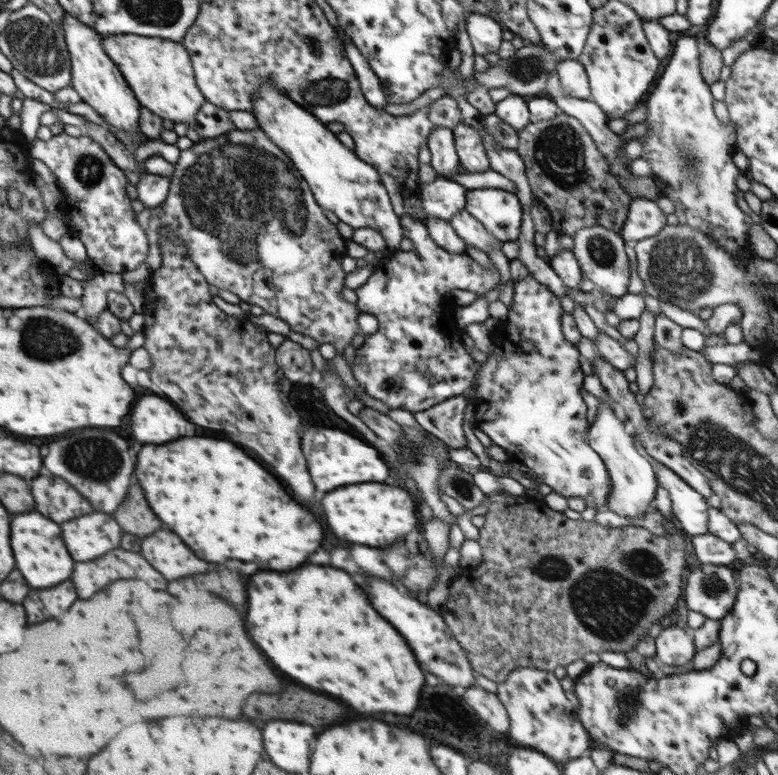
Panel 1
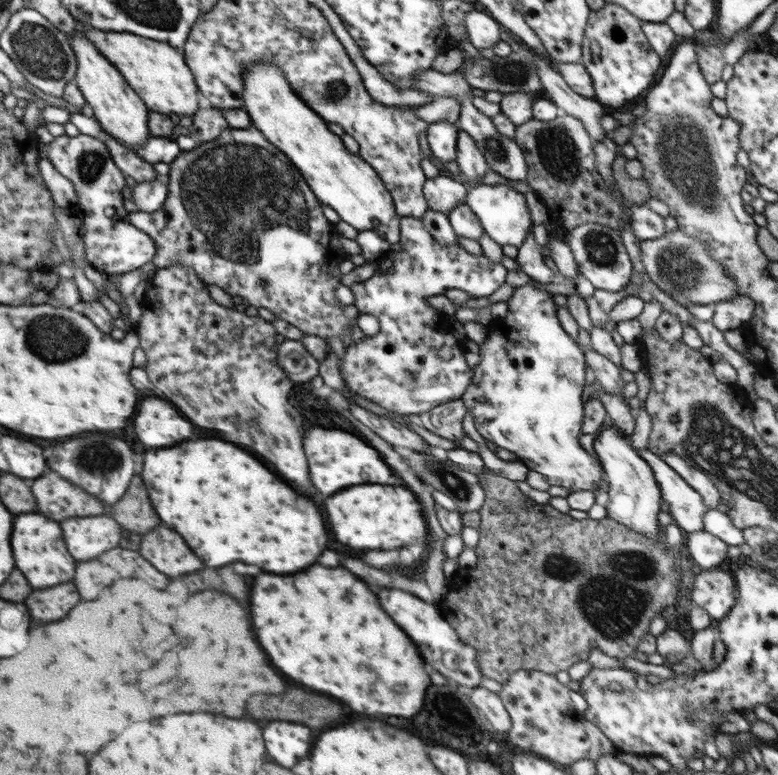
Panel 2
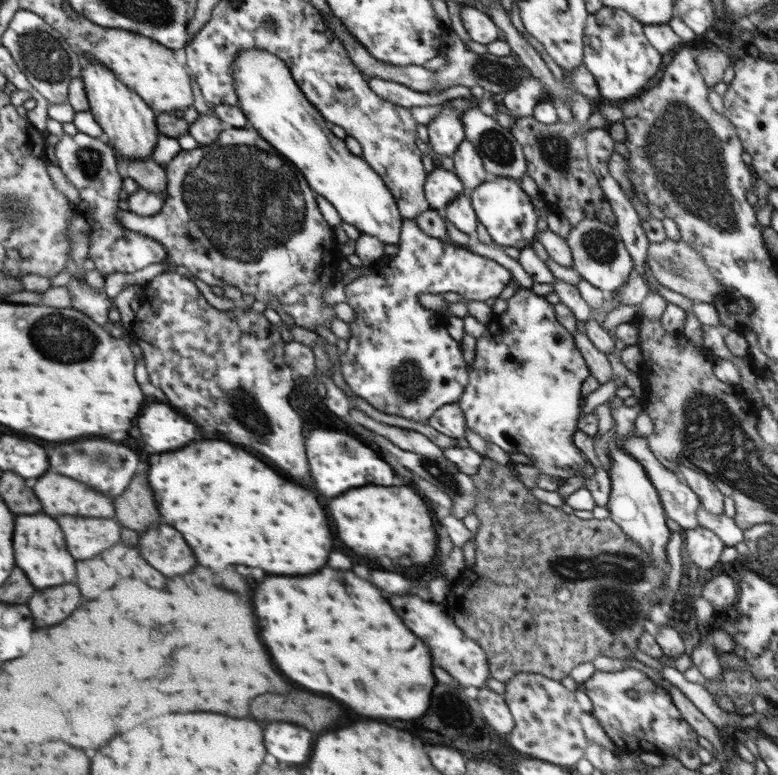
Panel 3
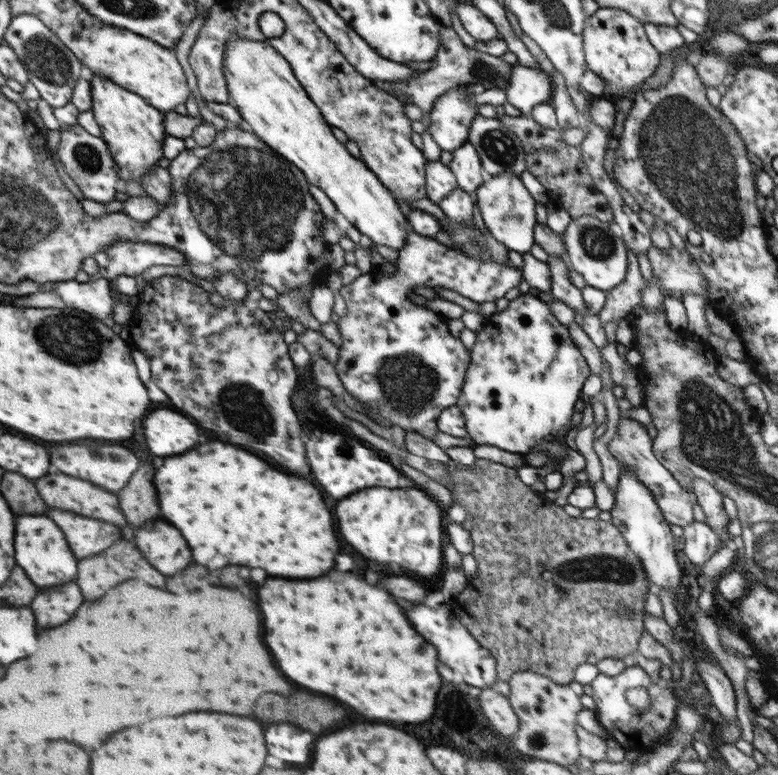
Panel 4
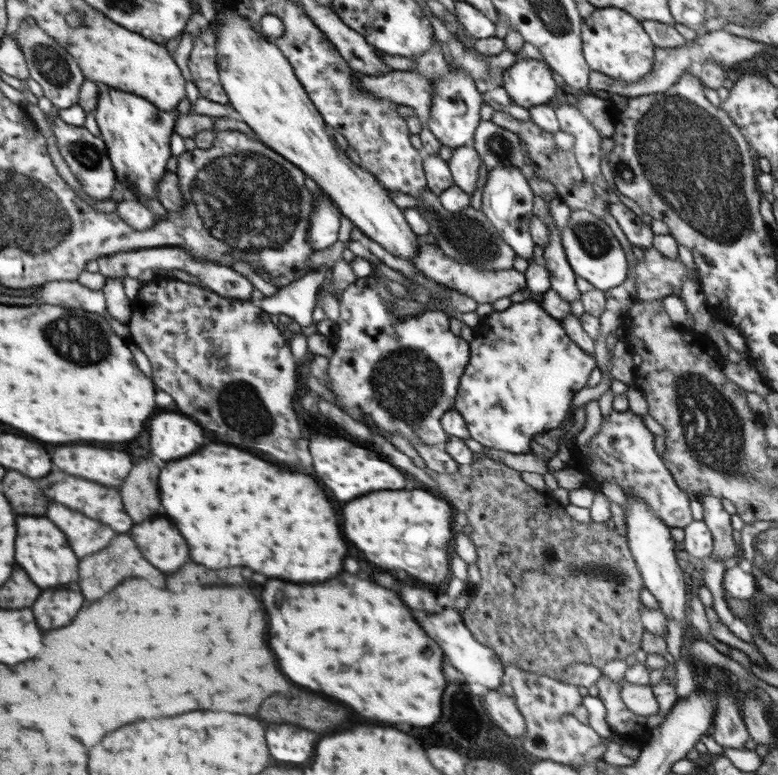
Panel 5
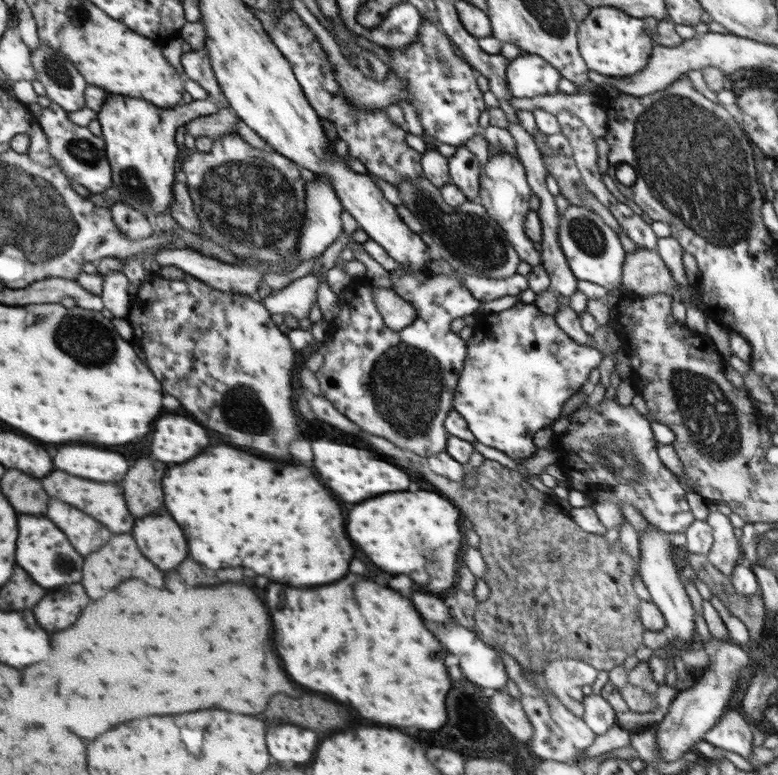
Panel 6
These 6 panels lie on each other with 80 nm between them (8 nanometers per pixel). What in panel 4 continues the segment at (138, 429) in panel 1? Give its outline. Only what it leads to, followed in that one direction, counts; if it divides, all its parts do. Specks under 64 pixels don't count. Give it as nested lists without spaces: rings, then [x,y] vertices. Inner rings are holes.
[[[158,408],[144,420],[146,442],[156,456],[174,456],[194,448],[200,442],[198,426],[186,416],[166,408]]]

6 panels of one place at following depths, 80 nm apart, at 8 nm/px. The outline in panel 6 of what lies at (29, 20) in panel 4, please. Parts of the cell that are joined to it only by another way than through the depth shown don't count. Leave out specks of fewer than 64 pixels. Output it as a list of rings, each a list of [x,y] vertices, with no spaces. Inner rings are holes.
[[[40,40],[40,47],[31,50],[31,59],[37,80],[44,85],[51,102],[69,112],[85,107],[85,88],[88,84],[66,56]]]

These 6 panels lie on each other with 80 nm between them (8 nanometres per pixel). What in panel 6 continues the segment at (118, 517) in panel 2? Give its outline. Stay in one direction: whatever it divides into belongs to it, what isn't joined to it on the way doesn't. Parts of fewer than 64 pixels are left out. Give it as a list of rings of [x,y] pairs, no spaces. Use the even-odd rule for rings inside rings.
[[[138,460],[124,478],[124,496],[134,516],[142,518],[164,504],[162,476],[166,464],[156,460]]]

